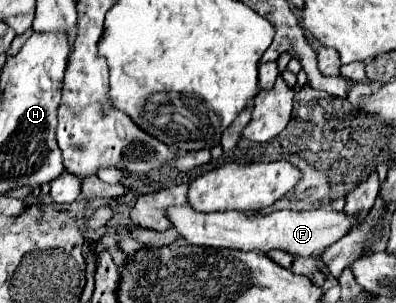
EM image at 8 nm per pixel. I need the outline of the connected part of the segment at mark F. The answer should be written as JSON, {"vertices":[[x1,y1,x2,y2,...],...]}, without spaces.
{"vertices":[[181,205,181,207,167,207,165,215,171,221,171,225,179,231,181,239,185,239,189,245,215,247,215,249,239,249,239,251,257,249,261,253,281,249,295,257,309,257,309,255,323,253,327,247,333,245,333,241,339,241,353,229,353,225,357,225,357,217,327,207,305,211,305,213,293,213,285,209,267,215,257,215,257,213,245,215,245,213,231,213,231,211,197,213,189,205]]}

